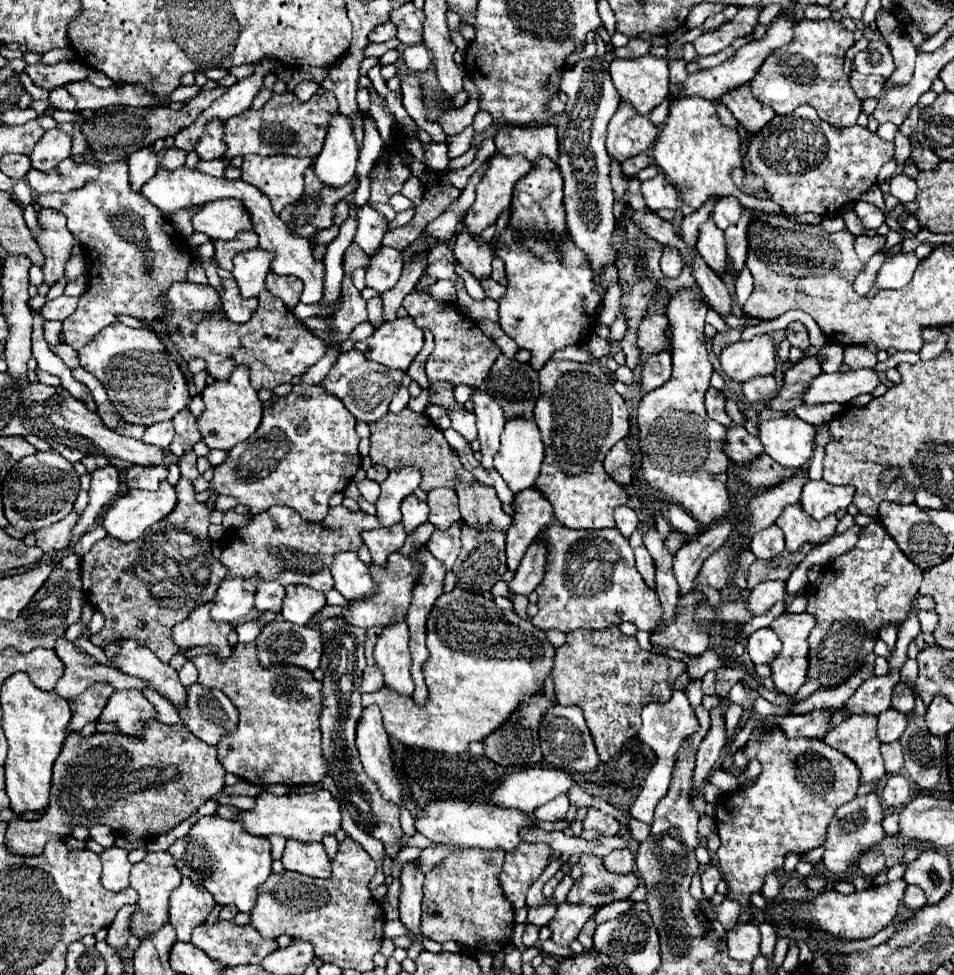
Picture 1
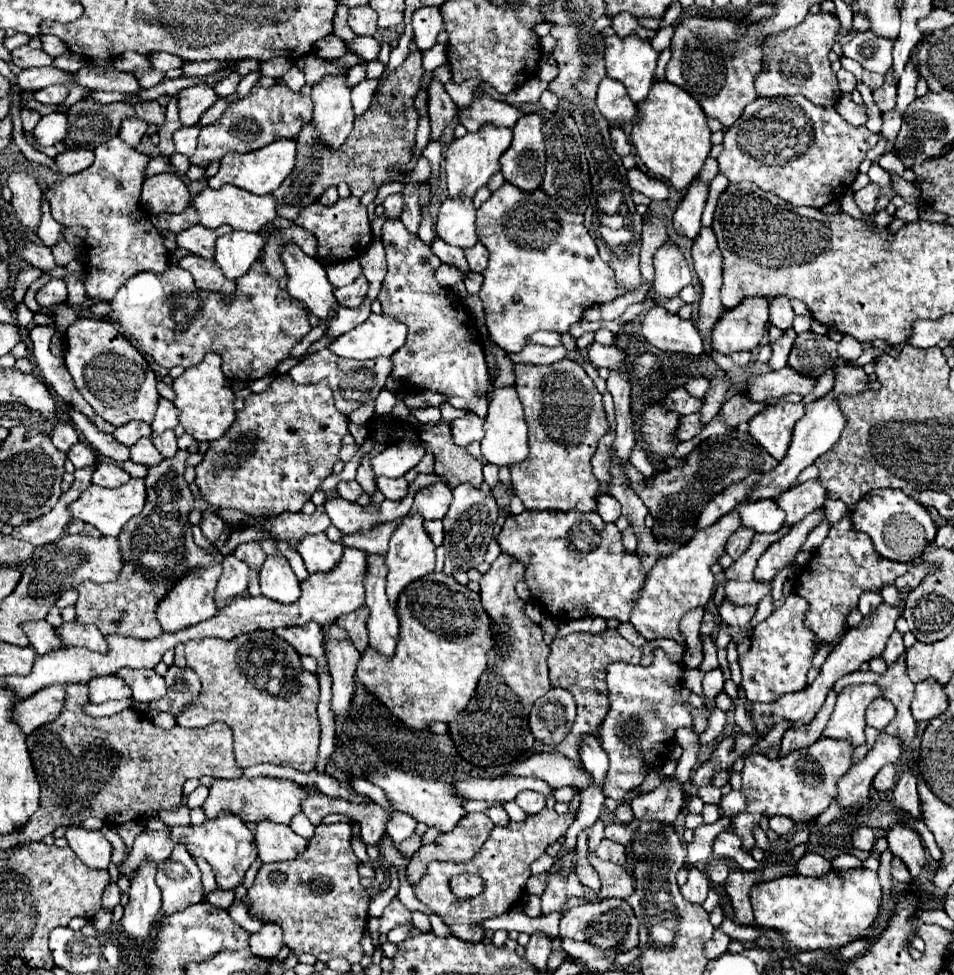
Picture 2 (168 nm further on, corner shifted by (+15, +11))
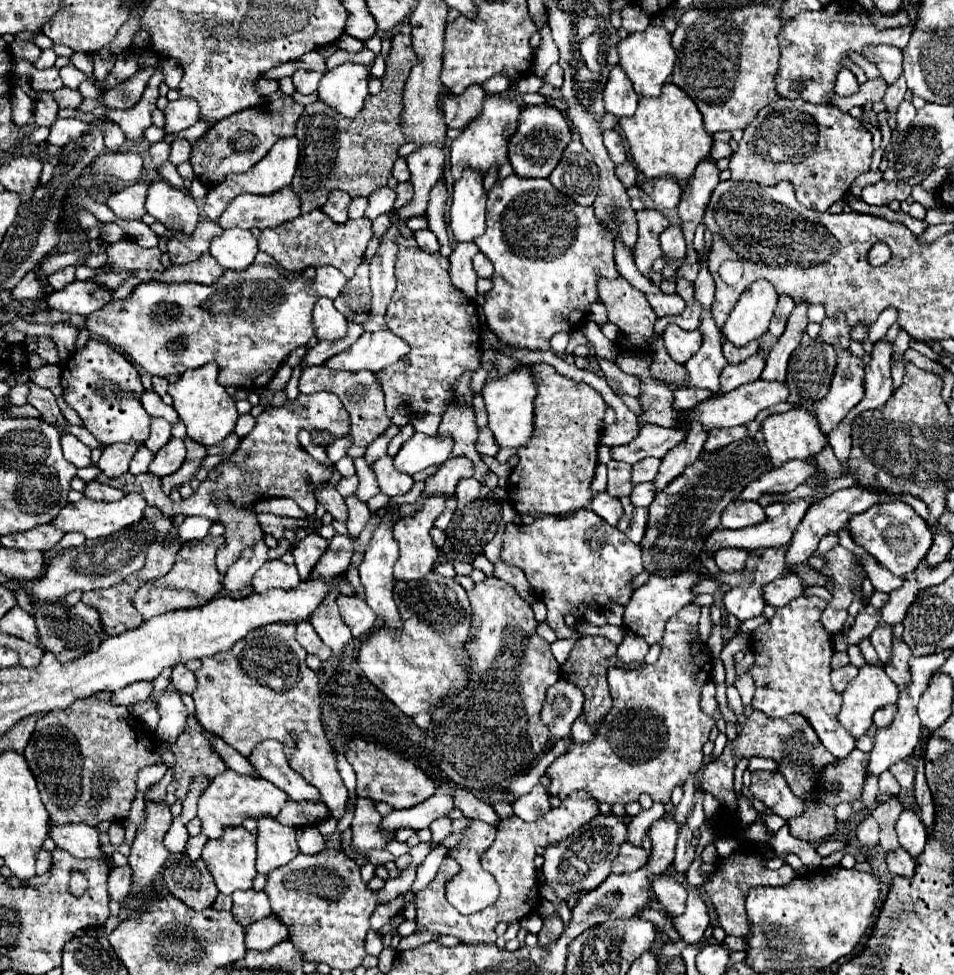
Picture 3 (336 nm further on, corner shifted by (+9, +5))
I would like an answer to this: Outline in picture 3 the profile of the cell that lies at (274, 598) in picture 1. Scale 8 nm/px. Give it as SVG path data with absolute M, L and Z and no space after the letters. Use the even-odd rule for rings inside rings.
M218 500L218 506L222 506L222 514L218 516L218 520L226 526L224 532L226 542L218 550L216 562L218 562L218 572L226 576L228 566L238 560L240 552L246 546L254 546L256 540L264 536L264 532L256 520L254 506L250 506L250 510L238 510L236 506L230 506L230 502L222 500Z

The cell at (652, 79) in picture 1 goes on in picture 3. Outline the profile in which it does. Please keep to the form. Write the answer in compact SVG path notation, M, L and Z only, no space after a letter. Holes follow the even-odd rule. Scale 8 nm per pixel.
M648 26L644 32L628 34L624 40L620 40L620 44L618 44L620 66L624 68L624 72L632 80L636 94L660 96L660 90L662 90L666 78L672 74L674 60L676 60L670 36L672 34L664 26Z

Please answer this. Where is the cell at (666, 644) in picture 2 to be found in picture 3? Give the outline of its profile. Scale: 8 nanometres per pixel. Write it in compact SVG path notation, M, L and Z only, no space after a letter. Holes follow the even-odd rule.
M626 630L622 644L618 646L618 660L624 664L632 664L632 662L642 662L644 656L648 654L648 644L644 642L644 638L638 638L638 634L630 634L630 630Z

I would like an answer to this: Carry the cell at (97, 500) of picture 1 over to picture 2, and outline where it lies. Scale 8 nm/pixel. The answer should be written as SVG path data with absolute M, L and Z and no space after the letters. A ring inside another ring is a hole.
M84 442L74 444L74 446L70 448L70 452L68 452L68 458L72 460L72 464L74 464L76 468L86 468L86 466L90 466L90 464L96 462L94 450L92 450L88 444L84 444Z

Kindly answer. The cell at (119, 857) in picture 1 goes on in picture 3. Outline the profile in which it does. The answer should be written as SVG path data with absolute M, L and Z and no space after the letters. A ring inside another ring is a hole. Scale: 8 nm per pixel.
M66 824L50 826L50 838L54 844L66 852L70 852L76 858L98 858L98 860L108 860L110 856L104 856L100 852L100 842L98 842L98 830L86 824Z

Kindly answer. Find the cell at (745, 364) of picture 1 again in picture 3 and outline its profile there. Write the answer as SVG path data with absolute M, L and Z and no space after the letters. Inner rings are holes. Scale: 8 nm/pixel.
M752 282L752 286L742 292L738 304L730 312L722 328L724 338L734 346L744 346L746 342L766 334L770 318L774 316L776 300L778 292L774 286L770 286L770 282Z

